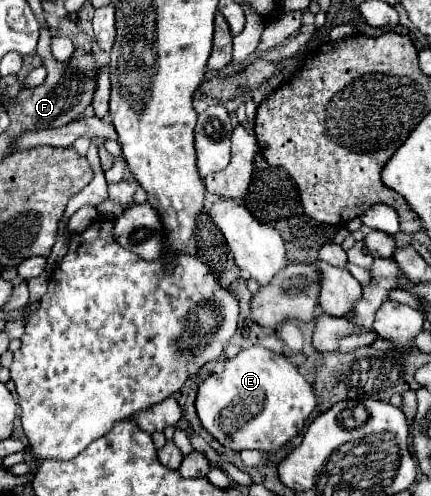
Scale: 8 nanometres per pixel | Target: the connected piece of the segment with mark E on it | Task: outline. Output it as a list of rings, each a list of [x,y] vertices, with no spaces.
[[[253,345],[235,359],[225,361],[221,373],[213,373],[199,385],[197,415],[201,425],[227,449],[275,451],[287,445],[309,419],[317,405],[311,383],[285,355]]]

